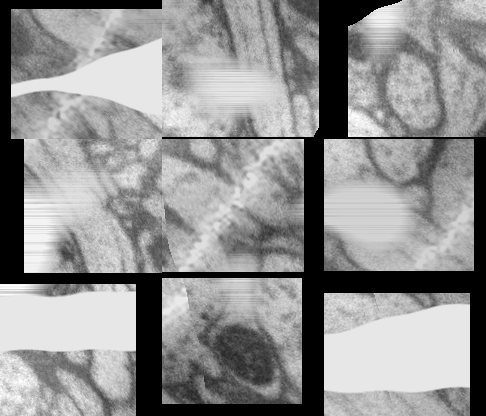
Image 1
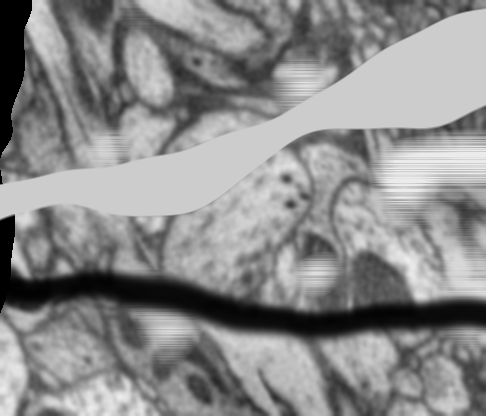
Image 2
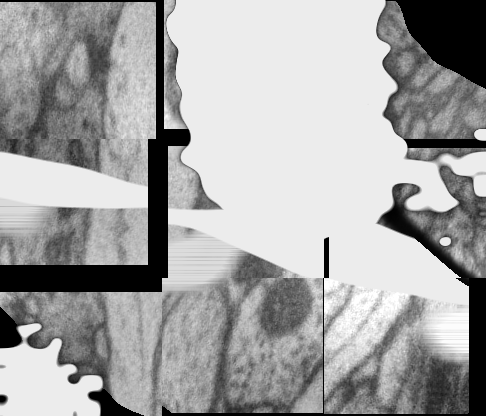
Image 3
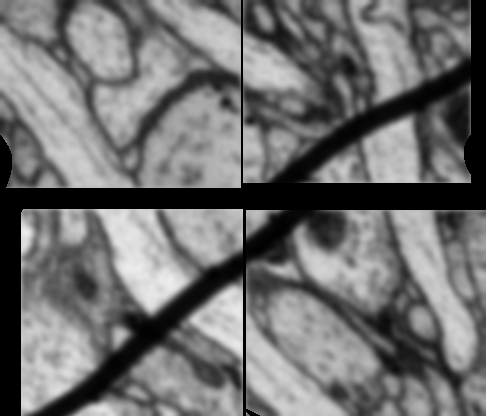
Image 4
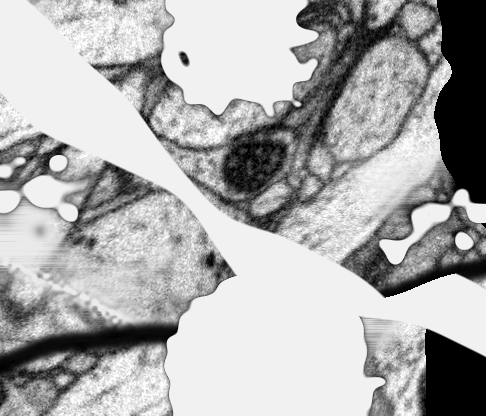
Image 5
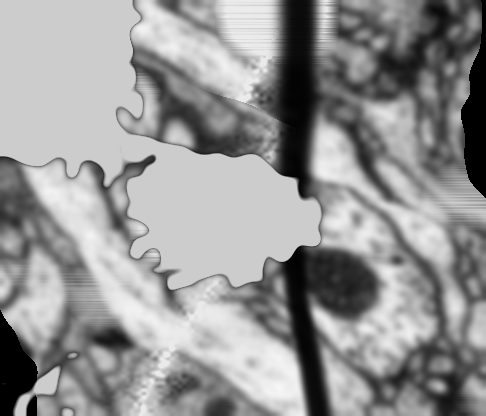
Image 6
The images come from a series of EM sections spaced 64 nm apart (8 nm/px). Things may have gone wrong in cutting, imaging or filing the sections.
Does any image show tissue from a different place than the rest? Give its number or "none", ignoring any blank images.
none

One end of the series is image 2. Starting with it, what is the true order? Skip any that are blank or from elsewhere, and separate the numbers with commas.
2, 6, 3, 4, 1, 5

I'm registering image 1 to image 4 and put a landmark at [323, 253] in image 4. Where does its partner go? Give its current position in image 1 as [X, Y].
[177, 107]

